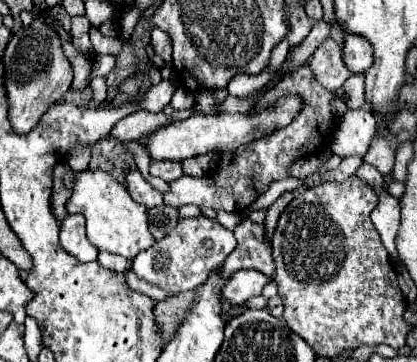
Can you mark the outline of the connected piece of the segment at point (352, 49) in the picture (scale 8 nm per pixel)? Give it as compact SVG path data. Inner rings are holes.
M346 35L344 41L344 63L352 73L364 73L372 65L372 45L358 35Z

